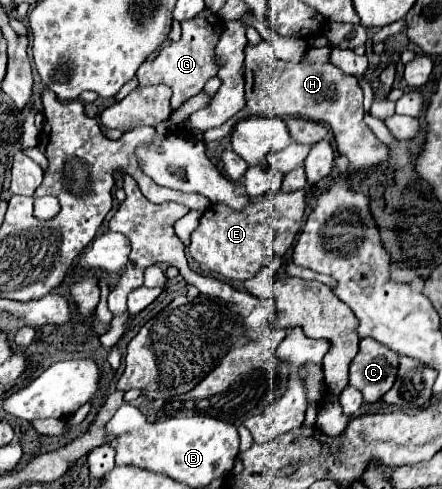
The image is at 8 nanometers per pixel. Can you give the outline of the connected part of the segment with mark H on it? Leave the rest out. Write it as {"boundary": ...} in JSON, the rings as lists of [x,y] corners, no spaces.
{"boundary":[[[271,43],[245,47],[245,93],[247,105],[227,123],[203,133],[203,141],[221,141],[233,127],[247,117],[305,117],[331,127],[337,151],[349,159],[351,173],[369,173],[373,167],[389,161],[389,149],[373,135],[363,121],[363,91],[357,77],[341,73],[329,63],[329,47],[309,49],[307,61],[287,63],[275,57]]]}

